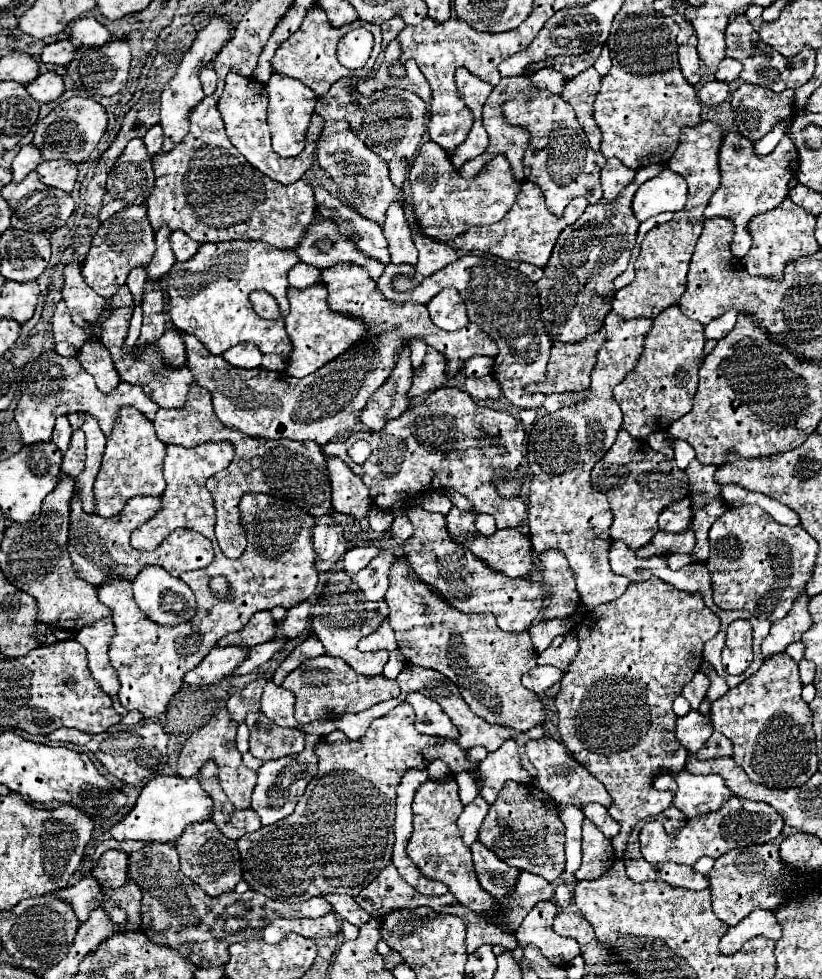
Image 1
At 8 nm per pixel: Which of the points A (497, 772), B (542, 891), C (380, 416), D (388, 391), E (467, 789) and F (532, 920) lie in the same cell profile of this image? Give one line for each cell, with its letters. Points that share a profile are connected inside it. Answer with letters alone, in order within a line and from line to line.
A
B
C D
E
F

